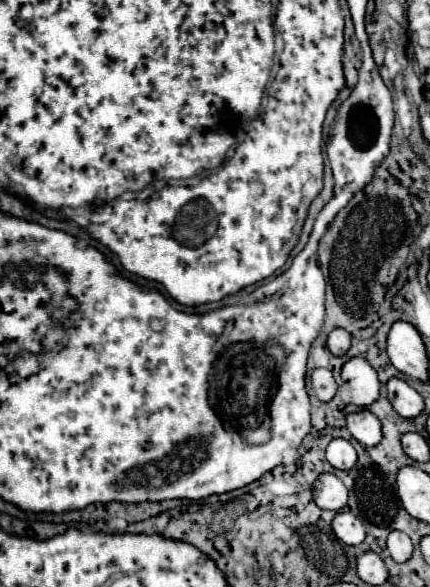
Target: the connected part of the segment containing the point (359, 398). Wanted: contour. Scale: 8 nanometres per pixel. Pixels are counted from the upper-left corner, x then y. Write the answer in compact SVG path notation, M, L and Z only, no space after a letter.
M362 356L350 358L342 366L340 376L342 376L342 388L348 392L352 404L366 408L378 398L380 392L378 374Z

